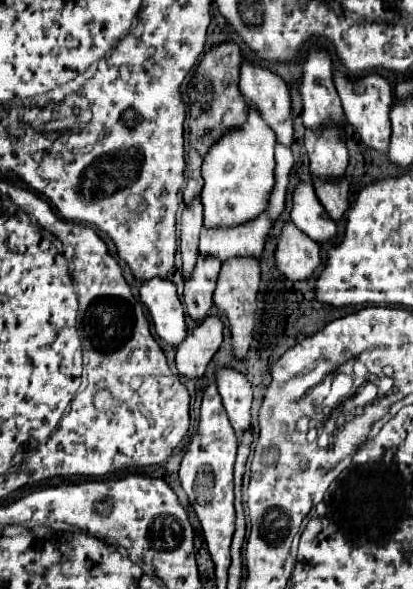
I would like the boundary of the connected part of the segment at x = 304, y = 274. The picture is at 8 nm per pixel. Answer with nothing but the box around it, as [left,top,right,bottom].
[275,223,321,281]

